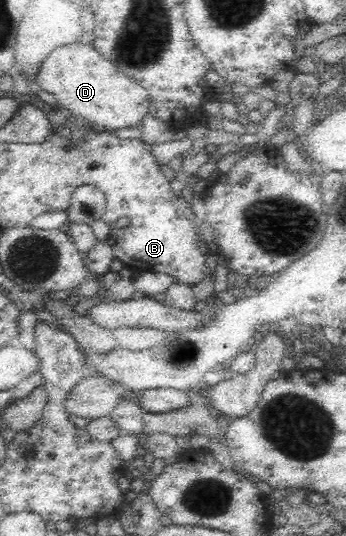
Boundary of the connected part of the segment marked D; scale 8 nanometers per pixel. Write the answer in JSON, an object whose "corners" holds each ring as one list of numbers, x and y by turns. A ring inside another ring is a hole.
{"corners":[[74,43,74,45,64,45,64,47,54,49,50,53,50,57,40,63,33,79,40,84,41,89,52,93,64,109,70,109,75,120,80,120,82,123,97,124,102,129,113,130,137,126,141,123,144,115,149,113,150,105,147,90,138,85,137,80,128,77,126,73,122,73,112,61,104,59,92,45]]}

